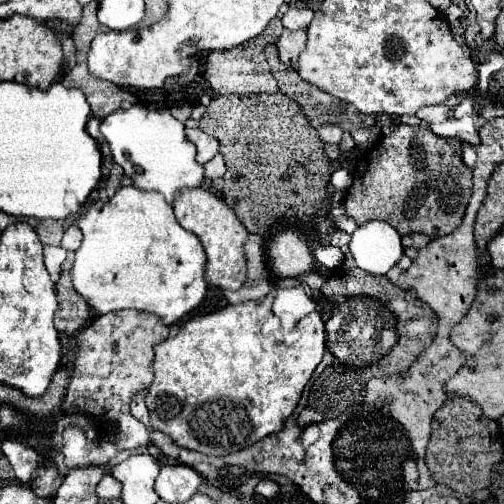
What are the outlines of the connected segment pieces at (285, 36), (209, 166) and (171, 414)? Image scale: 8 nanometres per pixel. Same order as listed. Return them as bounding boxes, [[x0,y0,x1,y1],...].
[[276,29,306,67],[204,153,226,179],[146,287,326,457]]

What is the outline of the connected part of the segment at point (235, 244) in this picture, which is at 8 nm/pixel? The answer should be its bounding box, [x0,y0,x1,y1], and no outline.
[174,187,248,289]

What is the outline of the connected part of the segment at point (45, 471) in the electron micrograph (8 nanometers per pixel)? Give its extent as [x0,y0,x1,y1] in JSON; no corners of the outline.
[30,465,62,497]

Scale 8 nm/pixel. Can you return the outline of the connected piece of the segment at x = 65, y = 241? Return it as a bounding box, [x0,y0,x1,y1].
[60,225,82,251]

